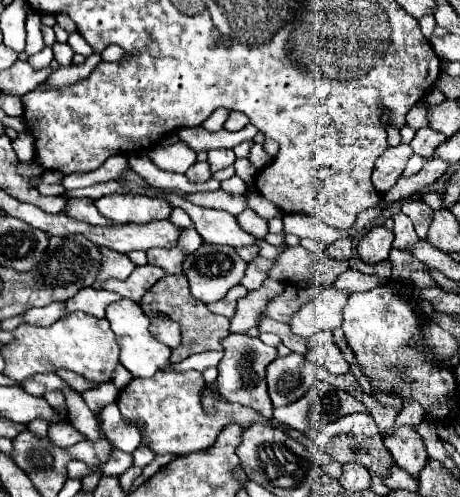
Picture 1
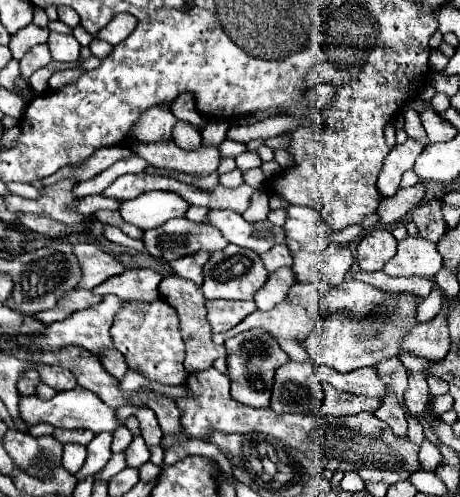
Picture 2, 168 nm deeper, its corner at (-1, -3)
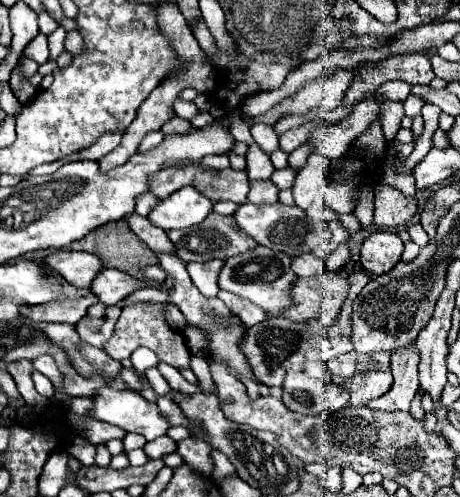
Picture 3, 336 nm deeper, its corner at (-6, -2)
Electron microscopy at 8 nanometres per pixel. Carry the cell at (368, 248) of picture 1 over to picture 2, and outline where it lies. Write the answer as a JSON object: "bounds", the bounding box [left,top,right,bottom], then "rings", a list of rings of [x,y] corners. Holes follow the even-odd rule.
{"bounds":[357,227,397,271],"rings":[[[377,227],[367,233],[357,247],[357,261],[363,271],[379,271],[393,255],[397,241],[389,229]]]}

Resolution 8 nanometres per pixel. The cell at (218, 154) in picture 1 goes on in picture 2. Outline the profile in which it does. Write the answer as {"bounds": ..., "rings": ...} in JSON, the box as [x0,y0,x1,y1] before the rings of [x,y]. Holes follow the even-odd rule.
{"bounds":[219,141,245,159],"rings":[[[223,141],[221,145],[219,145],[219,153],[221,153],[221,157],[225,159],[225,157],[231,157],[231,159],[235,159],[237,155],[241,155],[245,151],[245,143],[237,143],[237,141]]]}

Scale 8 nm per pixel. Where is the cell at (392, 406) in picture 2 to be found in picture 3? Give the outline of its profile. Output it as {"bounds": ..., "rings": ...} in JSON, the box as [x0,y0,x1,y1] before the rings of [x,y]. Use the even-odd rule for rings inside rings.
{"bounds":[366,346,420,410],"rings":[[[408,346],[408,350],[396,350],[396,354],[392,354],[392,374],[394,374],[394,384],[392,388],[372,400],[366,402],[366,406],[376,408],[376,410],[410,410],[410,402],[416,394],[416,390],[420,388],[420,382],[416,378],[416,362],[420,362],[420,356],[416,354],[416,346]]]}

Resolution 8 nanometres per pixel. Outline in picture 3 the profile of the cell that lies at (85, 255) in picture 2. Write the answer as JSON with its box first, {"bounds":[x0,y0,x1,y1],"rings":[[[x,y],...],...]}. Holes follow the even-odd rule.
{"bounds":[44,250,102,288],"rings":[[[58,250],[54,254],[48,254],[44,262],[78,288],[88,288],[94,276],[102,270],[102,264],[94,254],[74,250]]]}

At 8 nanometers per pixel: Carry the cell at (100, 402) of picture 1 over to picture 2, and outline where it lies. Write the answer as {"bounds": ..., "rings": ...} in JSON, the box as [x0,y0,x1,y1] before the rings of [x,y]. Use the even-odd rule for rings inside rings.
{"bounds":[75,433,113,481],"rings":[[[97,433],[93,437],[93,441],[87,445],[87,461],[83,465],[83,469],[75,475],[77,481],[83,481],[85,477],[89,475],[95,475],[103,465],[107,465],[107,459],[111,457],[111,439],[113,439],[113,433]]]}

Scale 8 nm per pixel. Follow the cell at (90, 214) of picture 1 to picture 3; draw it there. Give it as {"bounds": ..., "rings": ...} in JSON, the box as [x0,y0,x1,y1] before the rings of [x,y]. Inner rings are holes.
{"bounds":[126,214,176,254],"rings":[[[132,214],[126,218],[126,222],[130,222],[130,228],[136,230],[136,234],[142,238],[142,242],[146,242],[156,254],[176,254],[176,248],[172,246],[172,240],[168,240],[166,232],[160,230],[158,226],[152,226],[150,222],[146,222],[146,218]]]}

